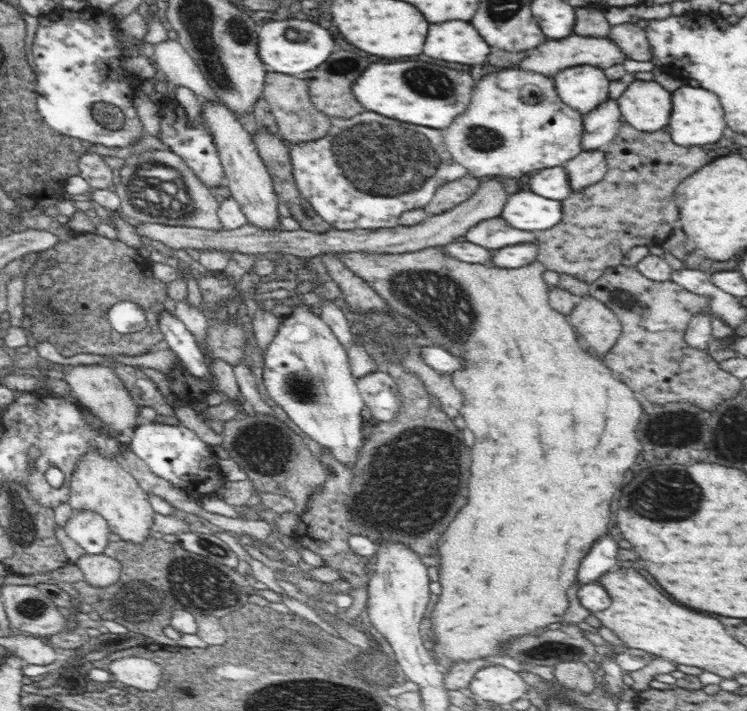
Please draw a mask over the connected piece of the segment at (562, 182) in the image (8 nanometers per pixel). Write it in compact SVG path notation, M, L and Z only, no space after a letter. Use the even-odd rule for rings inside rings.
M552 167L539 170L529 180L529 190L550 200L564 200L573 194L564 167Z

